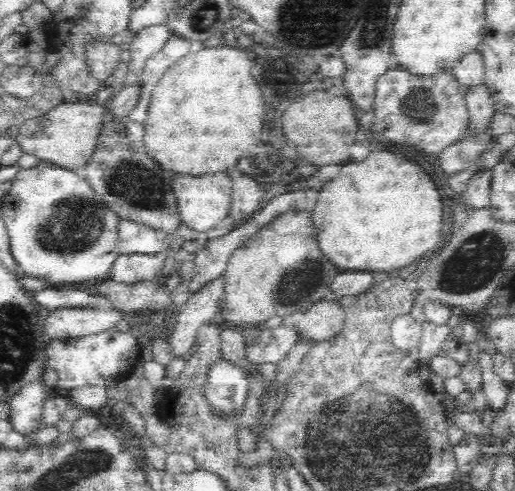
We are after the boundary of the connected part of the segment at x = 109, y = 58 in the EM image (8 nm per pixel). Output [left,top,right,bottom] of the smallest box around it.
[85,42,122,83]

